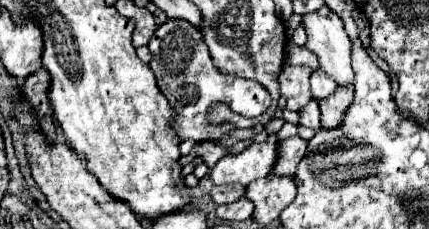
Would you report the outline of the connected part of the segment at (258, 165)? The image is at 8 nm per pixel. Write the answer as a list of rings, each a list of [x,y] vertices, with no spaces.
[[[268,136],[266,142],[252,142],[240,154],[226,154],[210,172],[214,184],[242,184],[270,174],[270,168],[276,160],[276,136]]]

